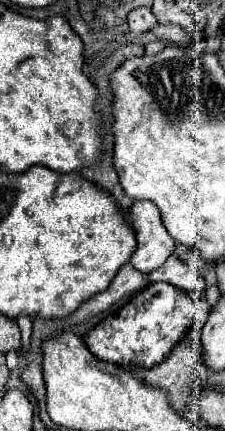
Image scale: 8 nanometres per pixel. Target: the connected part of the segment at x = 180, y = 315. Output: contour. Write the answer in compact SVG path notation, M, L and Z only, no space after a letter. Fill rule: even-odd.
M151 283L117 313L105 317L91 331L87 331L87 335L83 337L85 345L95 357L121 367L153 367L157 361L165 359L169 355L169 349L173 349L173 345L189 331L191 305L193 301L187 291L177 289L169 283Z

